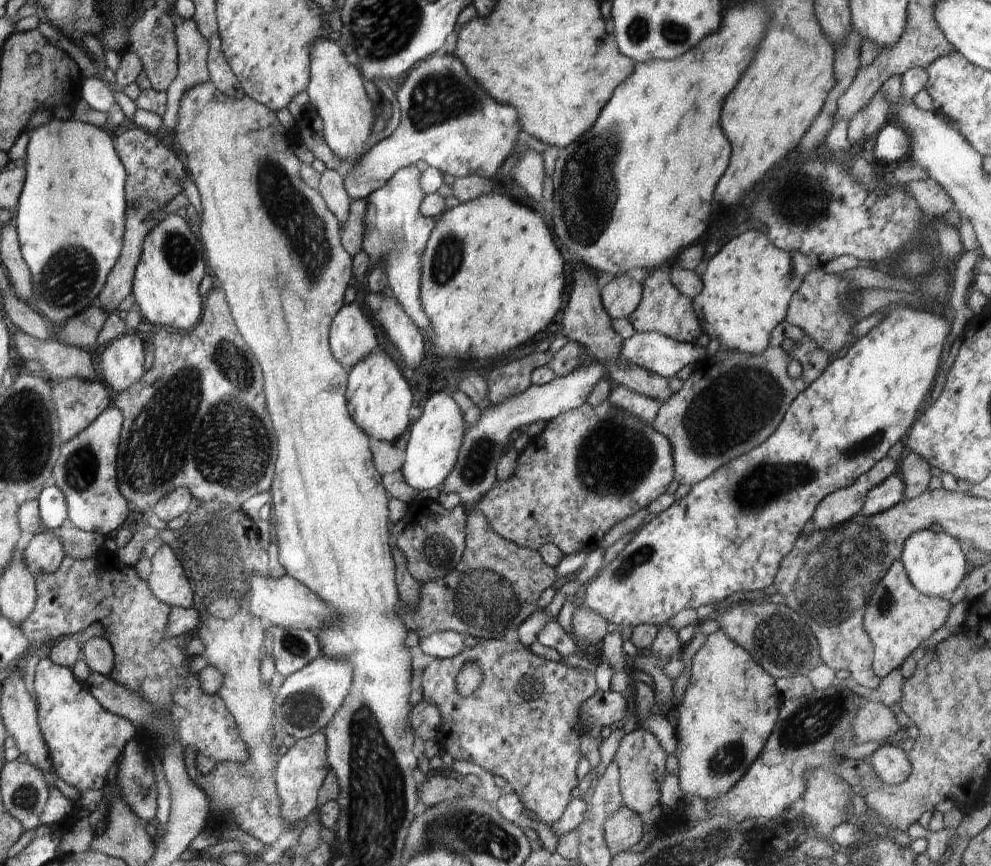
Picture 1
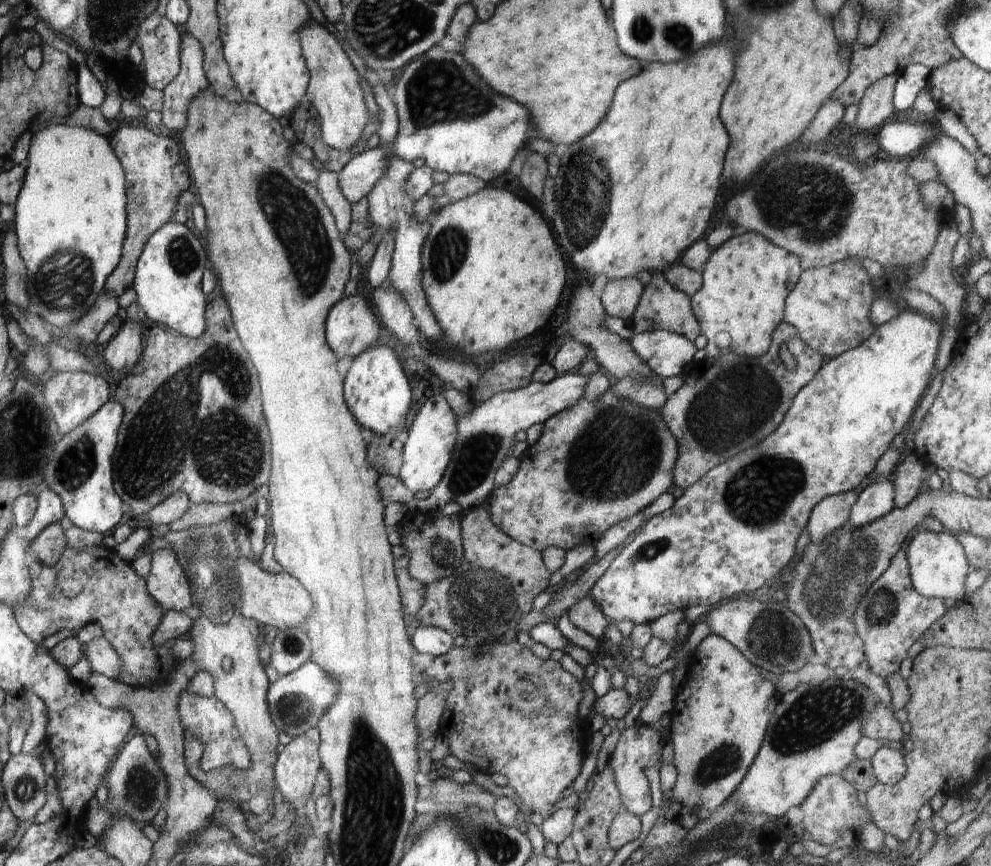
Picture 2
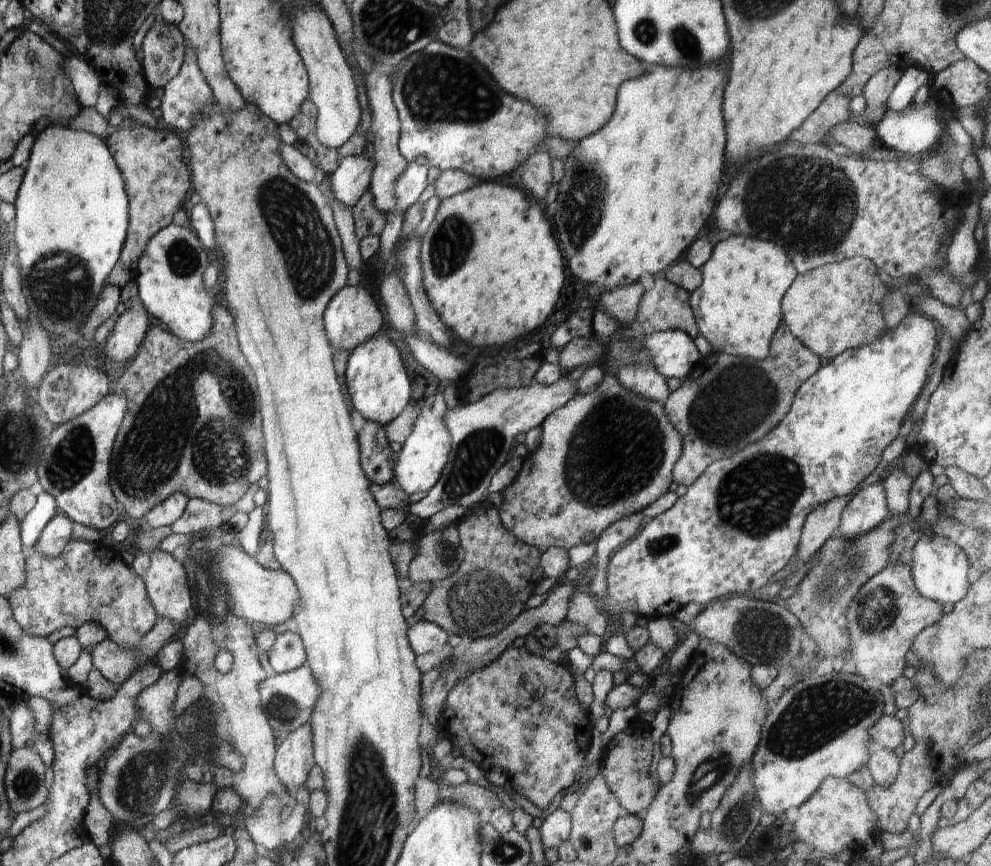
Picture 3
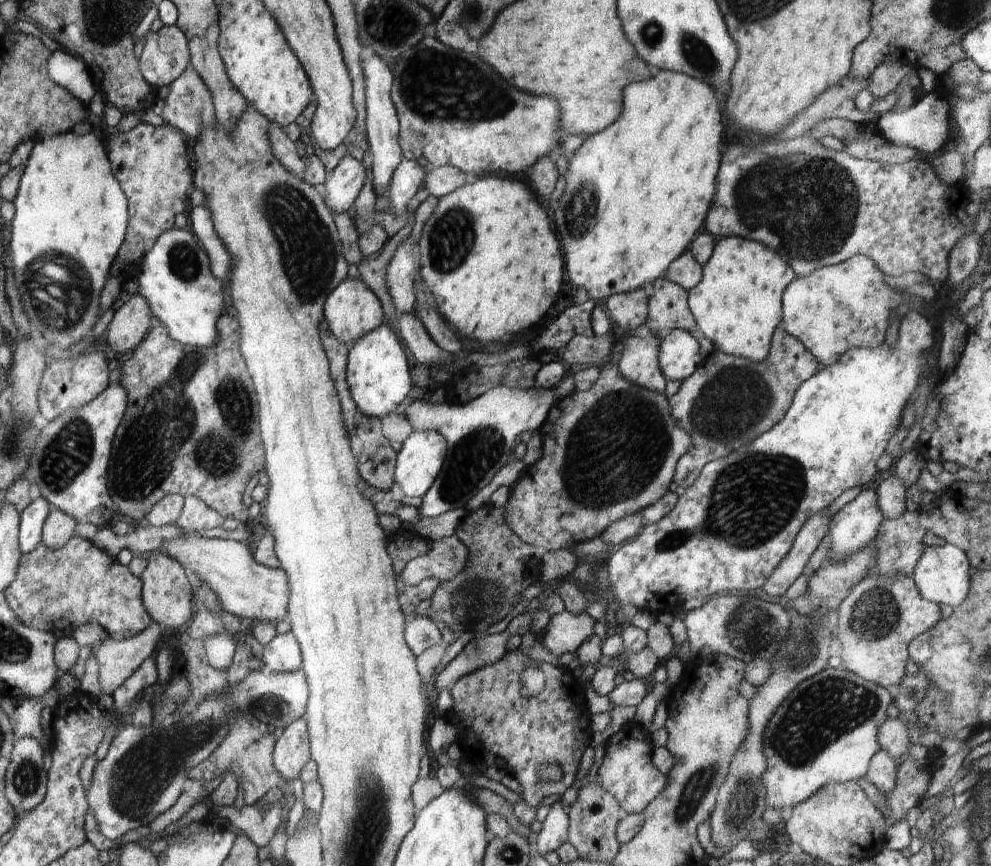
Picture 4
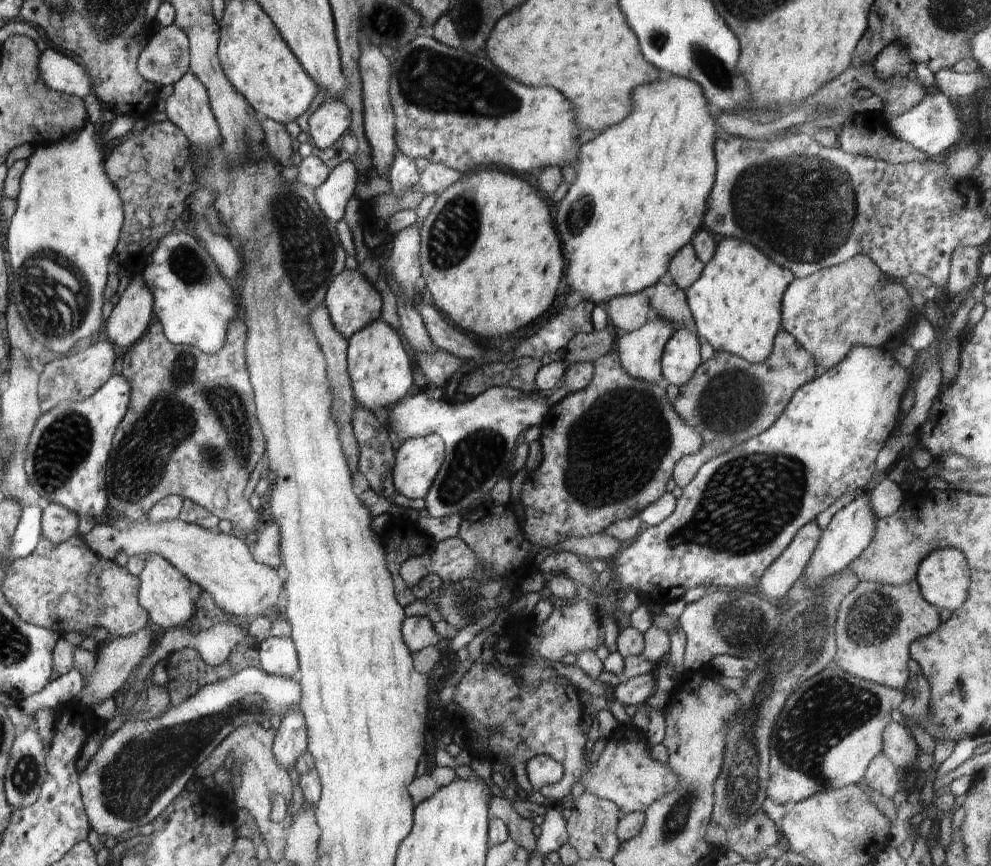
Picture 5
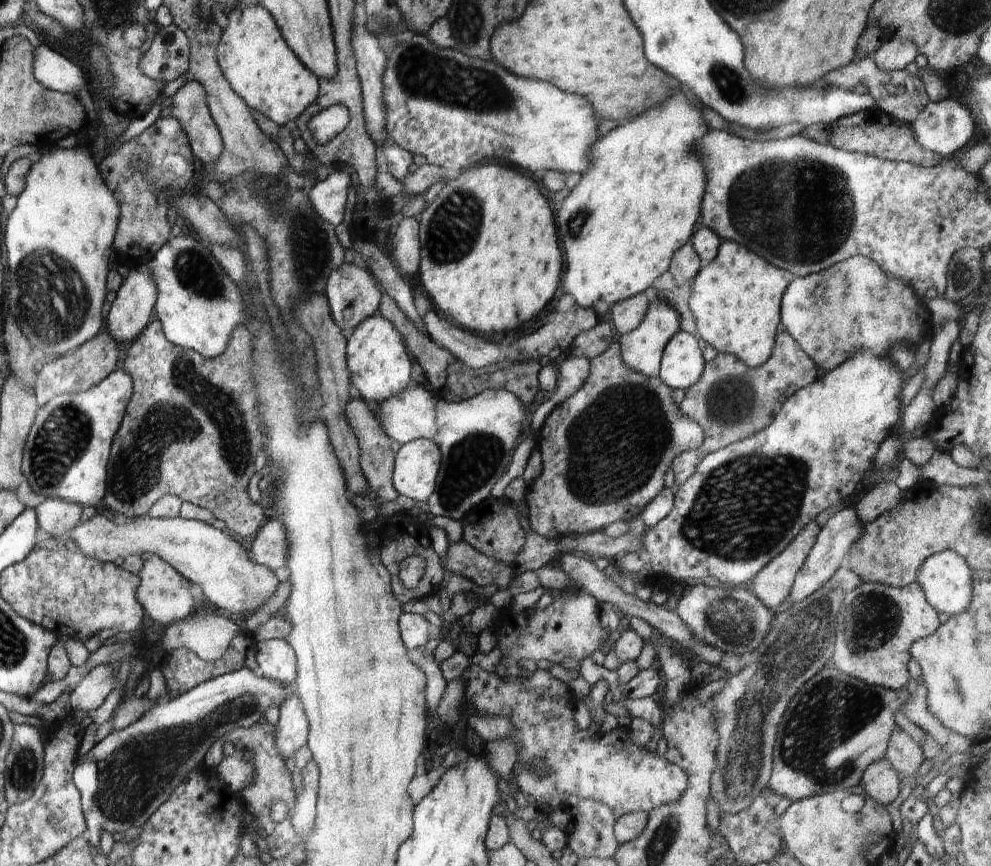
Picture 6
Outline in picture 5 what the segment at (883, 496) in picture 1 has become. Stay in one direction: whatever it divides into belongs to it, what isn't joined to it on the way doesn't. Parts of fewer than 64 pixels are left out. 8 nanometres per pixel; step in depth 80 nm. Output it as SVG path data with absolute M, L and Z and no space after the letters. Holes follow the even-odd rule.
M867 493L856 496L848 505L834 514L809 560L810 565L807 572L804 572L804 575L808 578L807 586L816 588L822 582L826 582L826 577L848 568L849 564L856 560L860 553L872 542L876 520L878 518L875 518Z

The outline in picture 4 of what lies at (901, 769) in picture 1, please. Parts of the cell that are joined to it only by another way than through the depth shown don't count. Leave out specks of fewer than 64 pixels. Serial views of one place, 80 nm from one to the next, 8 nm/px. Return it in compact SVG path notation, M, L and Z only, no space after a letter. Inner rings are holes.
M880 749L872 756L866 776L883 795L888 795L896 788L898 765L899 761Z

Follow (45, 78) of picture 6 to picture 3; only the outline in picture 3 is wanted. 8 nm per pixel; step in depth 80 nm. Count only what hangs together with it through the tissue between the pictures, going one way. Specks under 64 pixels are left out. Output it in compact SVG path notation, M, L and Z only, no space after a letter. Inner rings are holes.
M76 54L68 56L66 60L64 68L71 78L81 106L94 107L96 100L98 100L101 84L94 68L81 57L76 58Z

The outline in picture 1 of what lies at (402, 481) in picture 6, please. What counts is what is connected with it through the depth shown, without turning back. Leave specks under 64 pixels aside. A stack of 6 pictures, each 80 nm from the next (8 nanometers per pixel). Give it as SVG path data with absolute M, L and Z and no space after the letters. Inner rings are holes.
M432 394L423 404L422 416L411 423L406 446L406 459L401 468L406 482L418 492L440 486L452 472L462 446L467 425L460 407L446 394Z

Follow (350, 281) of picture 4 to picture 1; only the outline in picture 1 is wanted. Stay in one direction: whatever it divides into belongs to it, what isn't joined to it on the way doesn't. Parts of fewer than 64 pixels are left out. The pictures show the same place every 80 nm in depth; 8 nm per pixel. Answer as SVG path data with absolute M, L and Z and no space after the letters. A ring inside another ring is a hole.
M358 302L340 310L330 328L332 354L344 366L356 366L378 351L374 324L362 312Z

